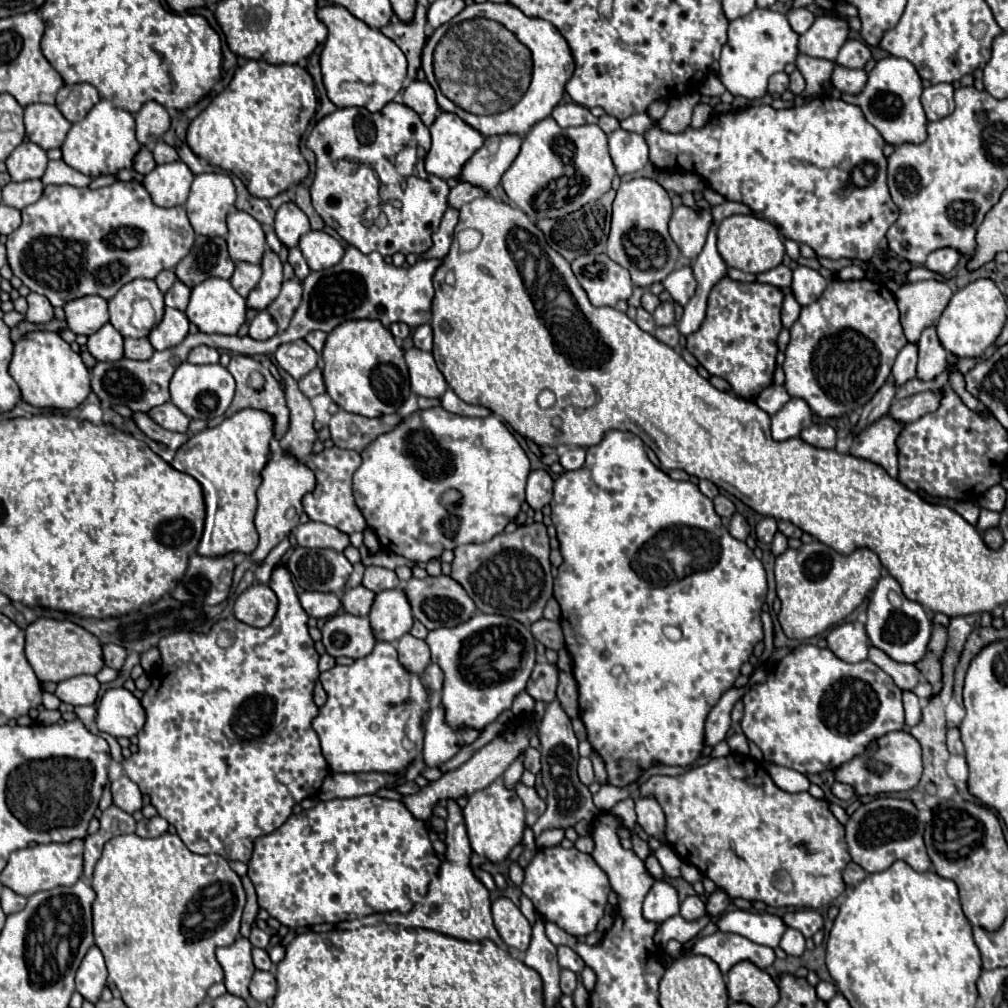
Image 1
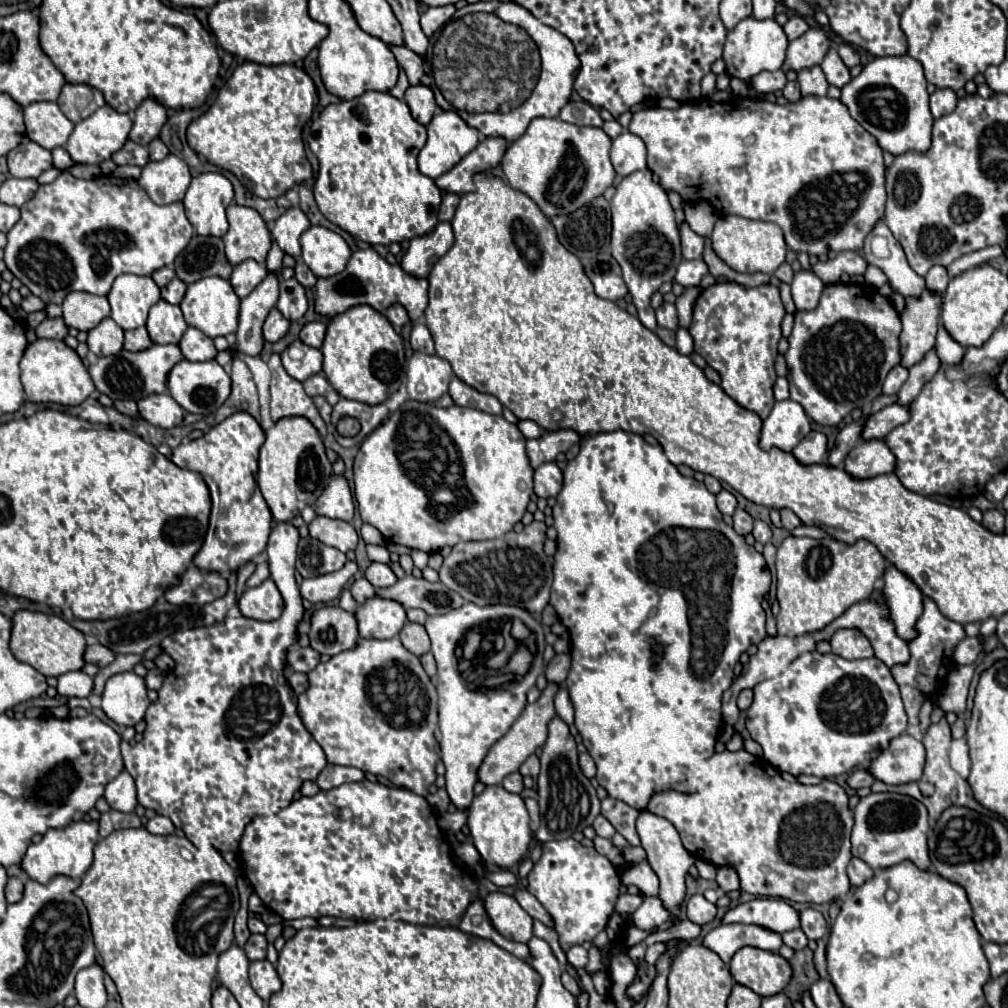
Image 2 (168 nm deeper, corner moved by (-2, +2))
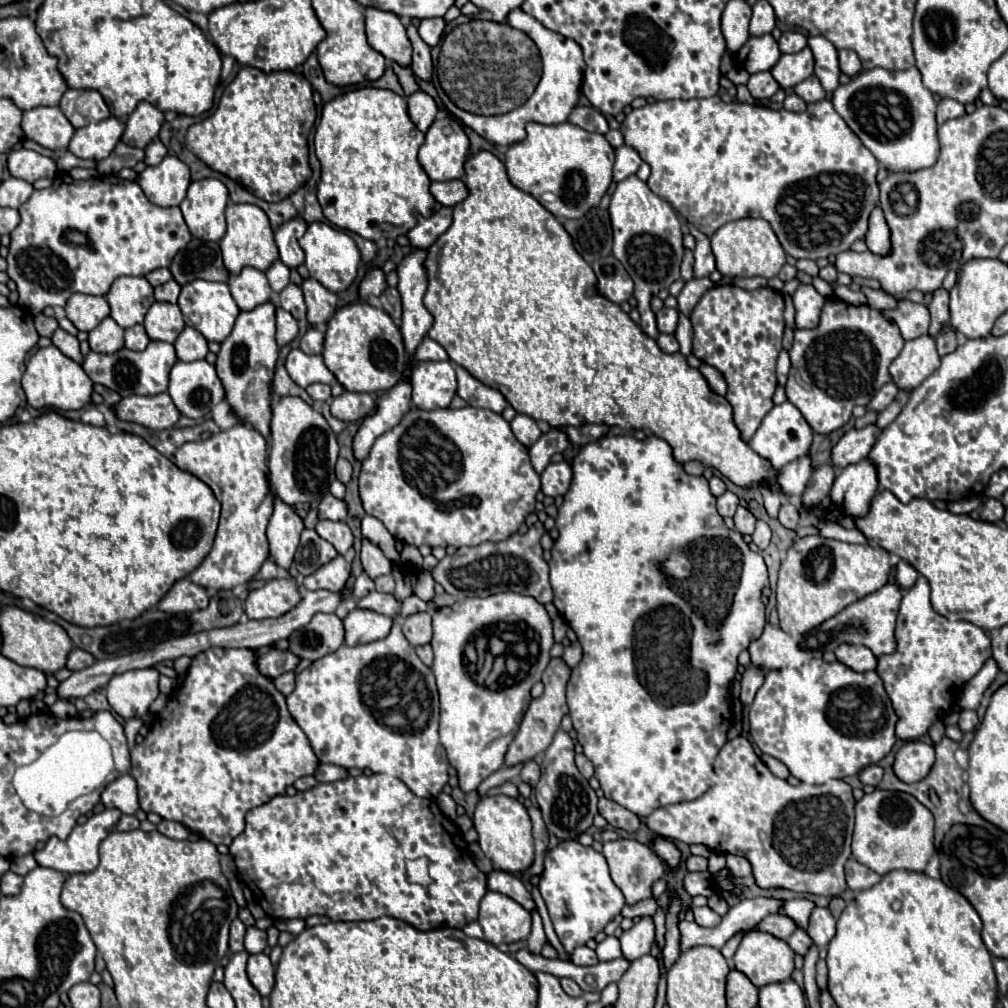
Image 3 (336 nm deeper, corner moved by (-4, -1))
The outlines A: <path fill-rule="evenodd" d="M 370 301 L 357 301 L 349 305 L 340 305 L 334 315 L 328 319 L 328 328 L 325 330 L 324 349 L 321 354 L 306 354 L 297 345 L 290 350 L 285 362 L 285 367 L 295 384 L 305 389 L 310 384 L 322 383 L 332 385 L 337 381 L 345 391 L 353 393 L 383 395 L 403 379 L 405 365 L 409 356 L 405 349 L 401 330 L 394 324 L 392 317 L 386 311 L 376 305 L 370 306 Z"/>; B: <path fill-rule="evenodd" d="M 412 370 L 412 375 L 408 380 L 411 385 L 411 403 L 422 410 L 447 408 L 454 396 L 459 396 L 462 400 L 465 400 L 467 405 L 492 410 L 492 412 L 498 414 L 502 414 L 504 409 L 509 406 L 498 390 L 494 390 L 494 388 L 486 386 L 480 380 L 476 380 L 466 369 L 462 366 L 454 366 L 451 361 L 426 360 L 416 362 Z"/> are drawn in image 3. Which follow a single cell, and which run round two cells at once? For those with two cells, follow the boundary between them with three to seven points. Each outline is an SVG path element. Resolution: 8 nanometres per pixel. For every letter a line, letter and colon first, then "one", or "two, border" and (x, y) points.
A: two, border (321, 354), (325, 366), (335, 380)
B: two, border (454, 366), (456, 379), (455, 393), (457, 395)

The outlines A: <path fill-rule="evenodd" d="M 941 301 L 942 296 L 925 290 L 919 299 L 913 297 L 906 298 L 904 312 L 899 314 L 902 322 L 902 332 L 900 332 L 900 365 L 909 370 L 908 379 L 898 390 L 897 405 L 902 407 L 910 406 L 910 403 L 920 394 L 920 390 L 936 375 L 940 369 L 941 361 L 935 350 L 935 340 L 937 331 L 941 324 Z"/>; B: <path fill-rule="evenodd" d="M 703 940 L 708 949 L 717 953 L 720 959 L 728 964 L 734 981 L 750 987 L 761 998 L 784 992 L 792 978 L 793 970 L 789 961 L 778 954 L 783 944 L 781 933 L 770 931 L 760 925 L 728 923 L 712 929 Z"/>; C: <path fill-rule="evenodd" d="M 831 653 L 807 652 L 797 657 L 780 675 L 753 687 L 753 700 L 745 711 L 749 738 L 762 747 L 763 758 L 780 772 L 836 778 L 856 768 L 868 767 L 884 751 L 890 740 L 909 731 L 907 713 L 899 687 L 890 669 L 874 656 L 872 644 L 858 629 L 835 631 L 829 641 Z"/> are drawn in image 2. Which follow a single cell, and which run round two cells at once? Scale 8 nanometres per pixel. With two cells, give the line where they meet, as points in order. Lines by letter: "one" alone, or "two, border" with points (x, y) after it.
A: two, border (934, 349), (932, 348), (908, 369)
B: two, border (777, 953), (757, 946), (744, 945), (731, 957), (728, 964)
C: two, border (831, 653), (833, 652), (848, 659), (873, 656)

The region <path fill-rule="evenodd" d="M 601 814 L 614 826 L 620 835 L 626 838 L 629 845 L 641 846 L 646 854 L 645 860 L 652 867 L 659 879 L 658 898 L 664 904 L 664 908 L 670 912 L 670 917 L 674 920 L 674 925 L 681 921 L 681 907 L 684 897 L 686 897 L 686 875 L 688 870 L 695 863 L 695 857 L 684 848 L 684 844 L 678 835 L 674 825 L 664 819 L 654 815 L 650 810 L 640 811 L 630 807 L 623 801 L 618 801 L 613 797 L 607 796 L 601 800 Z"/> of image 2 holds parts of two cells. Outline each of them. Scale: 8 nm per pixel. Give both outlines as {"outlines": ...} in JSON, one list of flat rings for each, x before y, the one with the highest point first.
{"outlines":[[[607,796,601,800,601,814,614,826,629,845,641,846,635,823,639,817,637,809,623,801]],[[650,810,640,811,635,826,641,847,646,854,645,860,648,860,648,865,652,867,652,871,656,873,659,879,658,898,664,904,664,908,667,908,667,911,670,912,670,917,674,920,674,925,676,925,681,921,683,915,681,907,687,892,686,875,690,867,695,864,696,858,684,848,678,831,668,819,658,817,658,815,651,813]]]}

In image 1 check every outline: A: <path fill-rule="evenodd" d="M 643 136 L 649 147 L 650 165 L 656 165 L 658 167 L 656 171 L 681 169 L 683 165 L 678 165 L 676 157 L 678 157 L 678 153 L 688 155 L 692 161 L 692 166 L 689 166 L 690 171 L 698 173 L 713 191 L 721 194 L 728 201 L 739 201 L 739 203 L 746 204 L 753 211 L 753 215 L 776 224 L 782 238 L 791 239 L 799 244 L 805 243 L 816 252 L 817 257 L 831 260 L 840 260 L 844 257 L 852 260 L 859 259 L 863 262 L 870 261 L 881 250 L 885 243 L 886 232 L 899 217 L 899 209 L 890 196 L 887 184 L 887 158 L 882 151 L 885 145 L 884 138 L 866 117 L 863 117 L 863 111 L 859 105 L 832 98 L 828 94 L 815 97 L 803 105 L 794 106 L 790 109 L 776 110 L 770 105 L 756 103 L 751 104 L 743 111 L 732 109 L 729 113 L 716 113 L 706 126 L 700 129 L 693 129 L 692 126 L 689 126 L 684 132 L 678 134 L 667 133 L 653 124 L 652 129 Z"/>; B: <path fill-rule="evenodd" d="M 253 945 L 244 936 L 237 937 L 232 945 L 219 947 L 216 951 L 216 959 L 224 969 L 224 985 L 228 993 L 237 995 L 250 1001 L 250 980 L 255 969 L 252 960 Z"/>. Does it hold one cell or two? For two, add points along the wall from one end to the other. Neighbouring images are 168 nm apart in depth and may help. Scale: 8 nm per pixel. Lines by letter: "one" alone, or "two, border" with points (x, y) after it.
A: one
B: one

